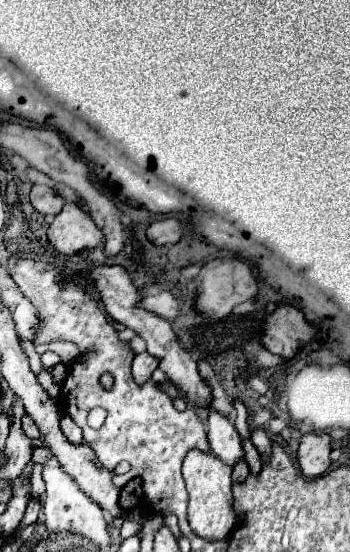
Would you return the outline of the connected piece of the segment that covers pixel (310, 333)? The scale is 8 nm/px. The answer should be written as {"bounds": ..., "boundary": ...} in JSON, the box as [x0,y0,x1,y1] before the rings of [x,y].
{"bounds":[261,304,317,360],"boundary":[[[277,304],[275,310],[263,320],[263,338],[261,344],[271,350],[271,354],[283,356],[285,360],[291,360],[301,346],[311,342],[317,336],[317,328],[313,328],[305,318],[303,312],[293,308],[291,304]]]}

